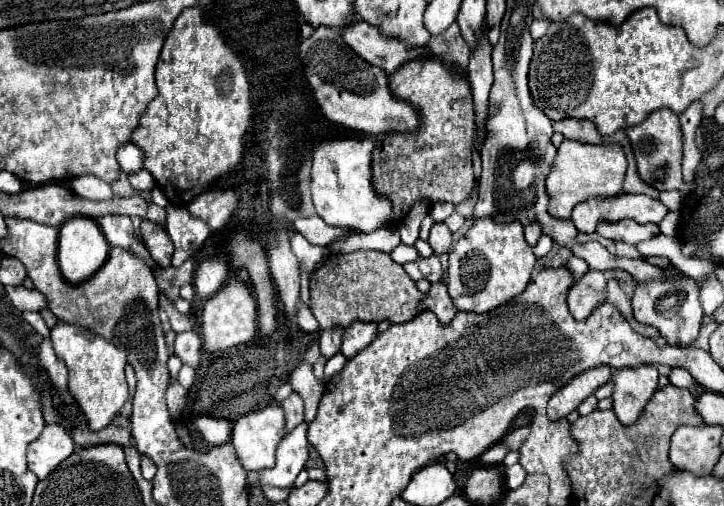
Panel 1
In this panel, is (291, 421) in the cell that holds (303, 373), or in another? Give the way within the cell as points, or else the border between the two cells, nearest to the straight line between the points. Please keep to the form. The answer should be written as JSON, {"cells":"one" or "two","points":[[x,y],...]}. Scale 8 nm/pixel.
{"cells":"two","points":[[293,392],[296,392],[298,395],[301,395],[301,398],[304,400],[304,422]]}

